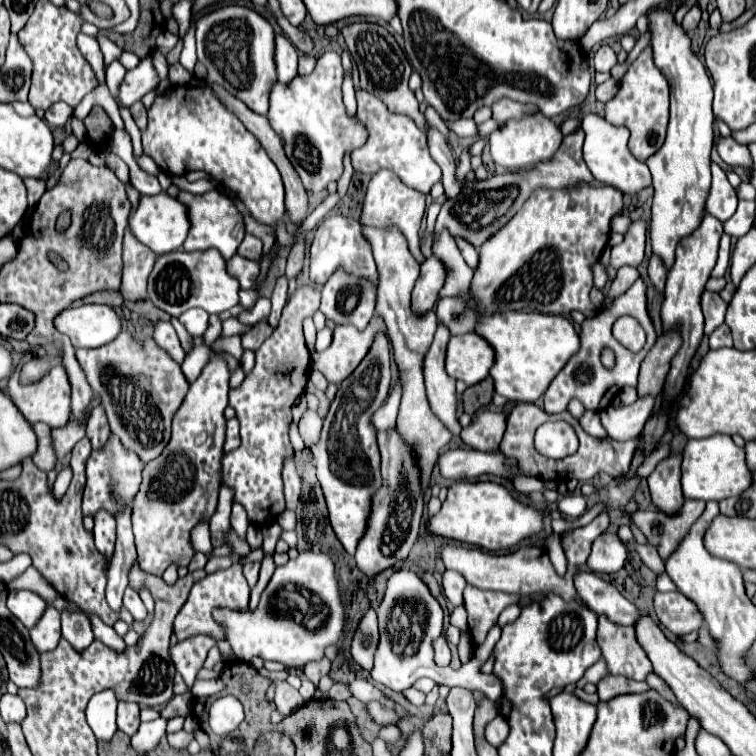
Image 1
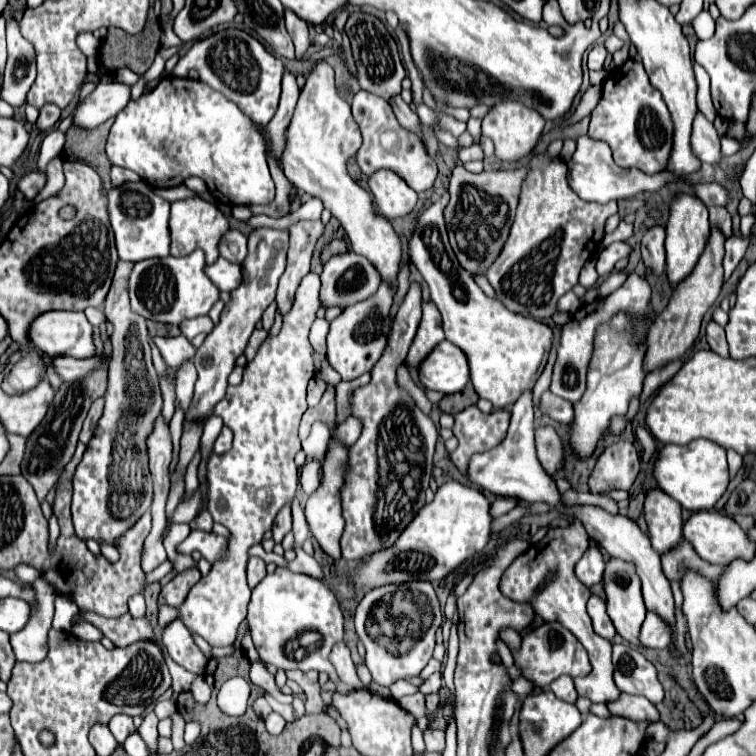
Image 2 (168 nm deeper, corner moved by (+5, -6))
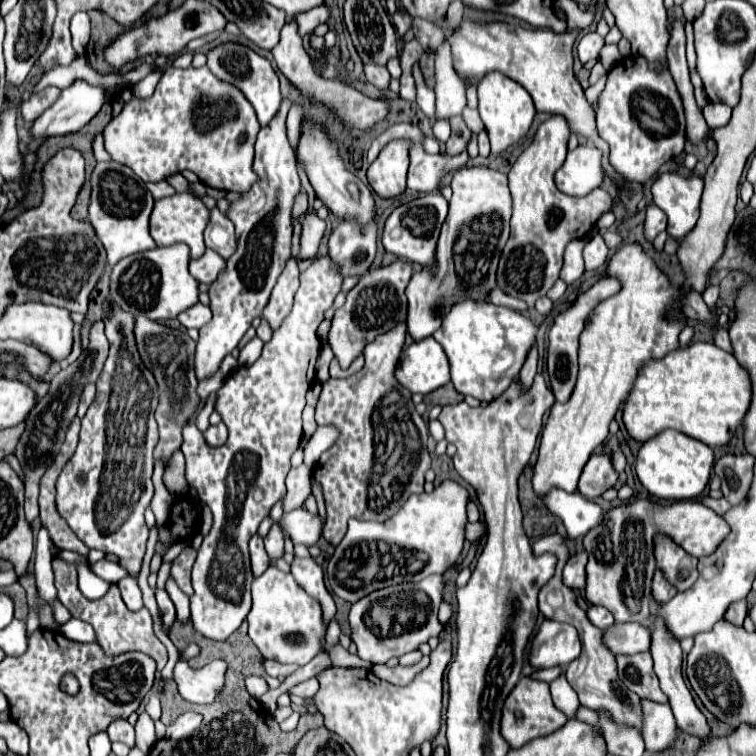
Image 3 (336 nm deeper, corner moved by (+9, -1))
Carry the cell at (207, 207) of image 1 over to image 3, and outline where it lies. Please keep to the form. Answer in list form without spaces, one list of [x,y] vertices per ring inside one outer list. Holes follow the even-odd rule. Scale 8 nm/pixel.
[[[178,192],[154,204],[154,210],[150,216],[150,234],[158,246],[172,246],[172,244],[184,242],[190,246],[190,256],[200,258],[206,252],[202,234],[208,222],[210,222],[210,210],[204,206],[204,202],[190,192]]]

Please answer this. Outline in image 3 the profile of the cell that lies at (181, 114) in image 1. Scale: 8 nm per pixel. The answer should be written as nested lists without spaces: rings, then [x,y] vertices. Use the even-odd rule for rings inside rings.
[[[166,66],[154,94],[150,98],[132,96],[122,112],[108,122],[104,128],[104,146],[114,162],[120,162],[134,170],[144,182],[160,182],[178,174],[182,170],[192,170],[202,184],[208,188],[218,188],[224,192],[246,192],[258,176],[252,170],[254,162],[254,142],[260,124],[256,120],[254,108],[242,92],[222,80],[218,80],[206,66],[204,68],[174,68]]]

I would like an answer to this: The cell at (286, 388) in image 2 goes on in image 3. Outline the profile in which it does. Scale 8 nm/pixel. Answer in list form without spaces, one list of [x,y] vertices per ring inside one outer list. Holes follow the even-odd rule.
[[[322,256],[314,260],[308,270],[300,274],[300,288],[294,296],[294,308],[284,318],[282,326],[274,330],[272,340],[264,344],[262,356],[252,366],[242,366],[234,370],[224,386],[216,394],[214,410],[222,416],[222,422],[228,426],[230,436],[224,446],[212,448],[204,442],[204,436],[198,432],[194,422],[190,420],[182,428],[182,452],[186,456],[186,480],[200,494],[200,500],[208,504],[214,514],[214,526],[210,534],[204,538],[202,548],[198,550],[196,564],[192,568],[192,586],[194,596],[190,598],[192,606],[192,624],[196,632],[212,640],[226,640],[234,630],[240,628],[244,618],[250,612],[250,558],[248,558],[248,540],[256,534],[260,522],[268,516],[270,508],[280,502],[286,494],[284,480],[290,472],[290,456],[296,452],[302,440],[302,410],[306,406],[306,392],[314,382],[314,366],[320,352],[320,340],[316,336],[318,324],[324,320],[324,312],[332,306],[336,294],[340,292],[342,276],[330,258]]]

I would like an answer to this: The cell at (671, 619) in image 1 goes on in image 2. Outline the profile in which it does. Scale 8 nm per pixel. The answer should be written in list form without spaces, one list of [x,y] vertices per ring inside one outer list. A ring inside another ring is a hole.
[[[648,611],[638,641],[646,649],[666,649],[666,643],[670,643],[670,627],[666,627],[666,623],[658,619],[658,615]]]

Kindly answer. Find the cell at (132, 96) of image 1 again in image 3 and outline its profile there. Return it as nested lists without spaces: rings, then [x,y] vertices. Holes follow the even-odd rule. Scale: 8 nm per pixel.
[[[78,80],[62,90],[60,98],[34,122],[32,134],[48,138],[76,132],[86,126],[108,100],[106,90]]]

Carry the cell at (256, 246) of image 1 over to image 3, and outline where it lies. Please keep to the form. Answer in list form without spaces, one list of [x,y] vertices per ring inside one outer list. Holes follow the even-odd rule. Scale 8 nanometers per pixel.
[[[214,208],[210,212],[210,224],[204,232],[204,242],[206,248],[212,248],[214,252],[218,252],[222,258],[230,258],[236,250],[236,236],[234,236],[234,224],[220,214],[218,208]]]

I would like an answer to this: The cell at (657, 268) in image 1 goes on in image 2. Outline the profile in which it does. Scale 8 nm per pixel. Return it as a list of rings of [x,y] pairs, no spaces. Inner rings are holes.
[[[660,225],[650,227],[642,237],[642,261],[646,263],[646,267],[654,269],[654,275],[660,275],[664,271],[664,263],[666,263],[664,237],[666,233],[664,227]]]

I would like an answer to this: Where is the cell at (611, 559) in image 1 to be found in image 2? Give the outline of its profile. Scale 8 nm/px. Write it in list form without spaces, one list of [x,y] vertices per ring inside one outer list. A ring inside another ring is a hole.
[[[592,545],[586,555],[582,555],[582,559],[576,563],[576,577],[586,585],[586,587],[592,587],[596,583],[602,581],[602,571],[604,571],[604,555],[602,551]]]

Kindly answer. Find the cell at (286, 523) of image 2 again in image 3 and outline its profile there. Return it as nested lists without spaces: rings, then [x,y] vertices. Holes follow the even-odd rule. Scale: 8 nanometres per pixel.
[[[272,524],[268,536],[264,538],[266,544],[266,552],[270,558],[278,558],[284,552],[284,532],[280,528],[280,524]]]

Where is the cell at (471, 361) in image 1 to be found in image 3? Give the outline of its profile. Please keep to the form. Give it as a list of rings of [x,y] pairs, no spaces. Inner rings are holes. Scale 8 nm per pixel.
[[[434,338],[412,342],[402,352],[402,362],[396,368],[396,378],[410,392],[428,394],[450,382],[450,362],[446,352]]]

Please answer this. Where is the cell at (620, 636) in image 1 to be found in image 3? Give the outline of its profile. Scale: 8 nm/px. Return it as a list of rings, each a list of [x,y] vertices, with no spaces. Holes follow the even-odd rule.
[[[650,652],[644,654],[620,654],[616,656],[618,662],[618,676],[626,684],[628,690],[636,692],[640,698],[648,698],[654,702],[668,702],[666,694],[658,686],[658,678],[652,670],[652,656]]]

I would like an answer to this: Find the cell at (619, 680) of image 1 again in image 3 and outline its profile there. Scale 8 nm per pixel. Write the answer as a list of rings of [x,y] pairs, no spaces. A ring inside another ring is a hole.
[[[642,700],[642,716],[644,716],[642,734],[644,734],[646,750],[658,752],[672,746],[676,738],[676,722],[670,704]]]

